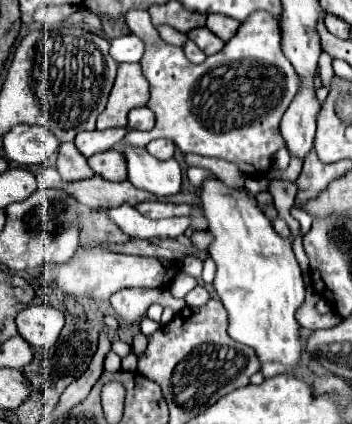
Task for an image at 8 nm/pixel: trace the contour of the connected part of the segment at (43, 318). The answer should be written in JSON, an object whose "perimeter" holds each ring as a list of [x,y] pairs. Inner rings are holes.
{"perimeter":[[[47,303],[29,305],[17,315],[19,335],[35,349],[51,349],[59,339],[63,325],[63,313]]]}

